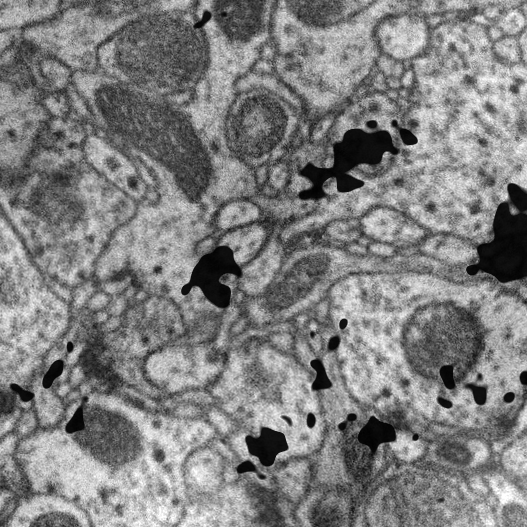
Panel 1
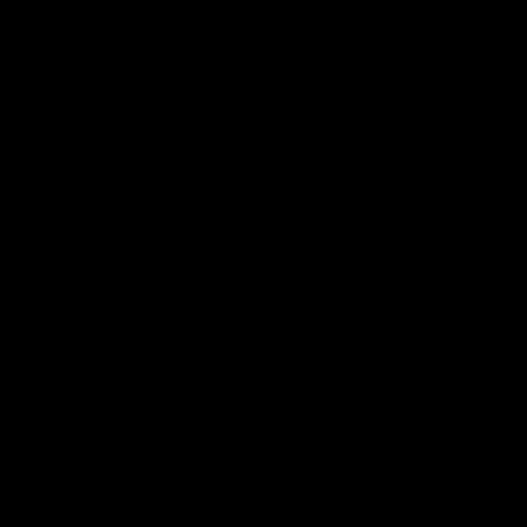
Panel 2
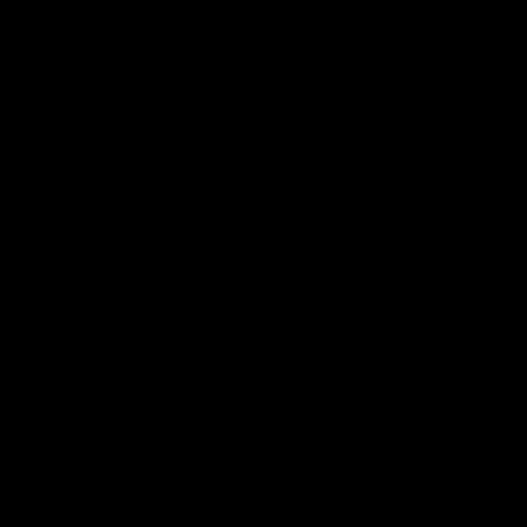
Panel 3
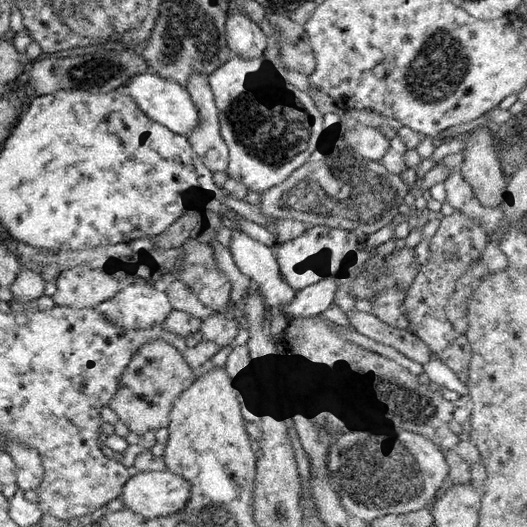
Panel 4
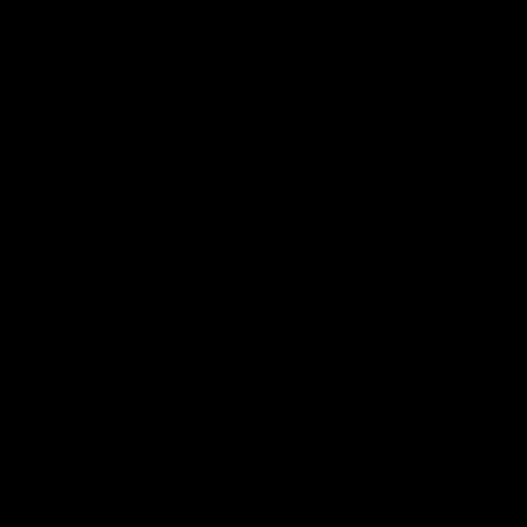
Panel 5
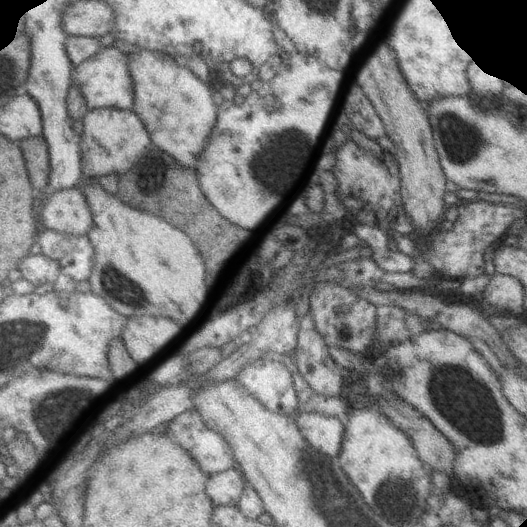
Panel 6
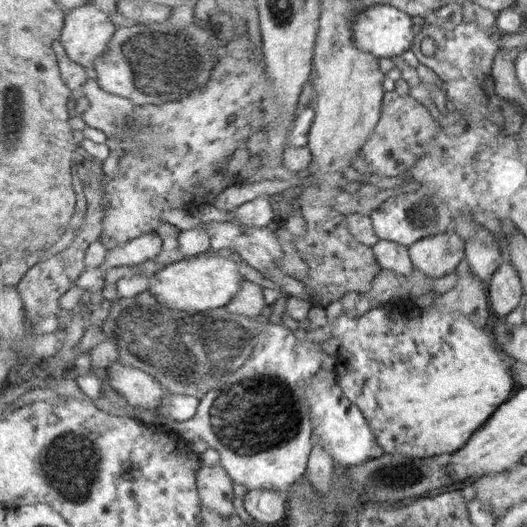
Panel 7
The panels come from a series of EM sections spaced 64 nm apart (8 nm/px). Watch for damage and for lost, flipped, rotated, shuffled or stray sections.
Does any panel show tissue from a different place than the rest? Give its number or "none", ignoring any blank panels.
6

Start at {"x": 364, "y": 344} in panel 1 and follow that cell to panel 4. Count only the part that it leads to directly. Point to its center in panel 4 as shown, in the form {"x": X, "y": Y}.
{"x": 88, "y": 169}

